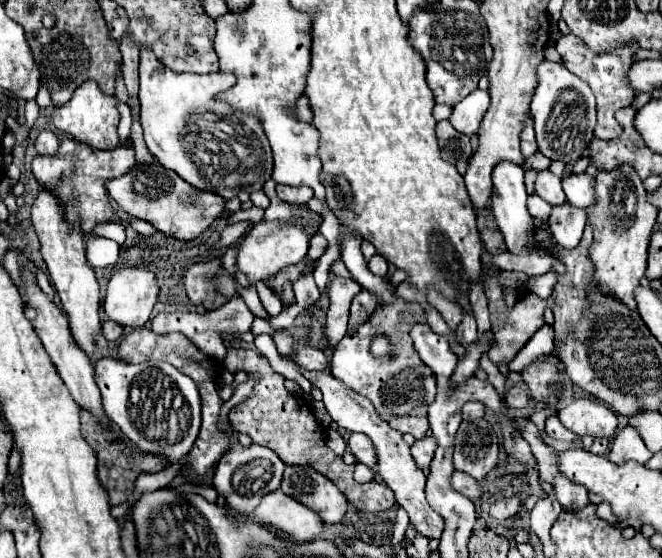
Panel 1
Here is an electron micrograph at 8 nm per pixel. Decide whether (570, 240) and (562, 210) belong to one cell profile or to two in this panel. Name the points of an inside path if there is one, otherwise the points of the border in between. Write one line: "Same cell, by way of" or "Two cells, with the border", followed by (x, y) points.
Same cell, by way of (569, 225)

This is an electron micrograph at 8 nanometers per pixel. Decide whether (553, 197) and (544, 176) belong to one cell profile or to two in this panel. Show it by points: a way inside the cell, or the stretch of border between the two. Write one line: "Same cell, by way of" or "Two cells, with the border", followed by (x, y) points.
Same cell, by way of (551, 187)

